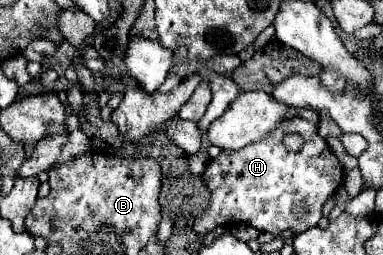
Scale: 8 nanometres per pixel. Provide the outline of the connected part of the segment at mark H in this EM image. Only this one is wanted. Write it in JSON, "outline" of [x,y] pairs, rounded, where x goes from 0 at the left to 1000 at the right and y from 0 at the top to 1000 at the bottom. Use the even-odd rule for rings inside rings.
{"outline":[[[762,459],[736,475],[700,545],[679,545],[679,561],[653,561],[627,592],[590,600],[580,592],[564,624],[538,647],[527,678],[533,725],[548,741],[548,804],[543,820],[512,851],[507,906],[533,922],[564,890],[595,882],[658,882],[674,906],[710,914],[721,929],[747,906],[794,914],[809,890],[825,890],[841,859],[841,804],[883,749],[898,710],[898,663],[856,561],[836,545],[830,490],[783,459]],[[752,522],[773,522],[794,545],[783,592],[762,600],[736,561]],[[768,788],[789,788],[804,827],[789,851],[768,851],[762,804]]]}

